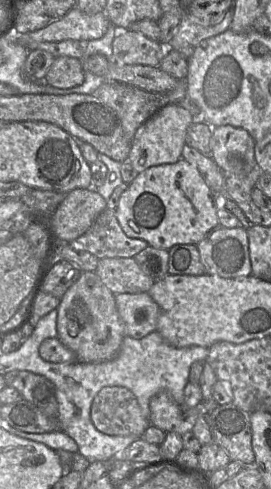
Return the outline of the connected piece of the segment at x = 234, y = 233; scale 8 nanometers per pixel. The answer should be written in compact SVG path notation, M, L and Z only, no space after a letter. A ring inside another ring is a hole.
M243 226L213 229L197 244L207 274L223 278L252 274L247 229Z

